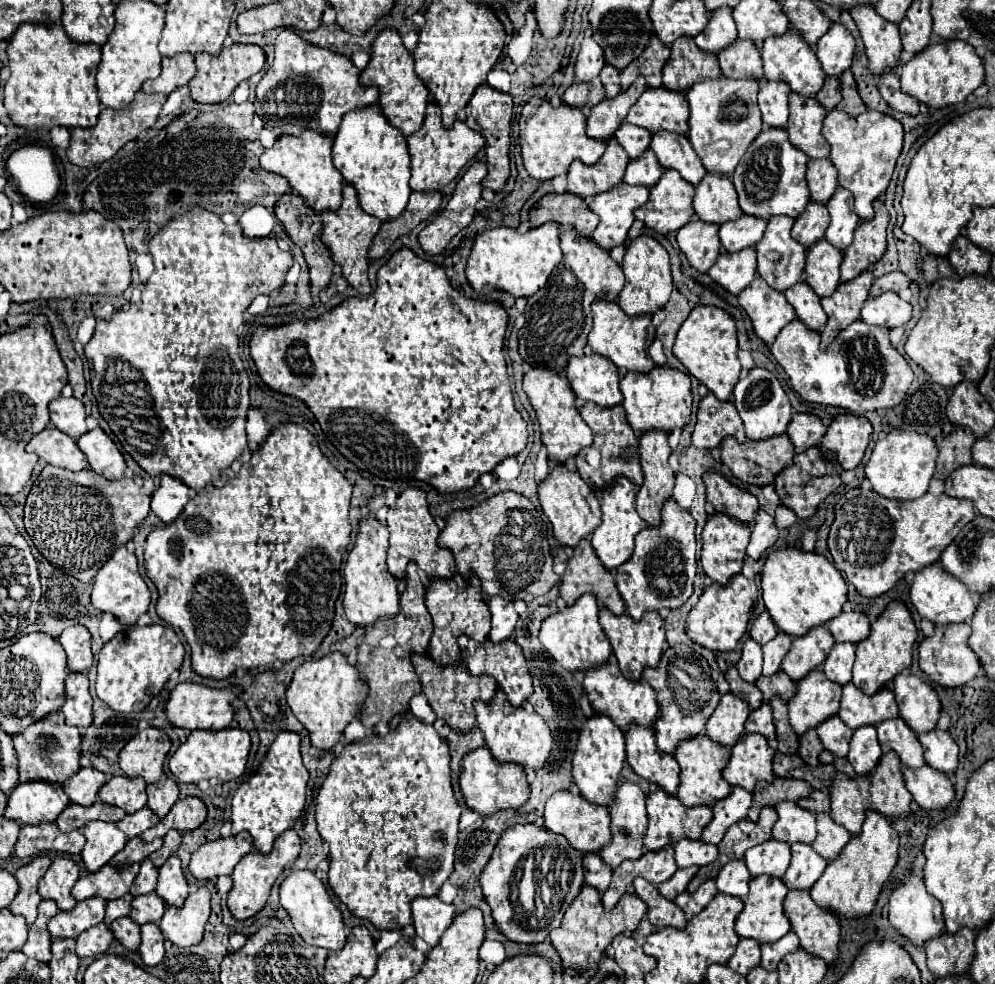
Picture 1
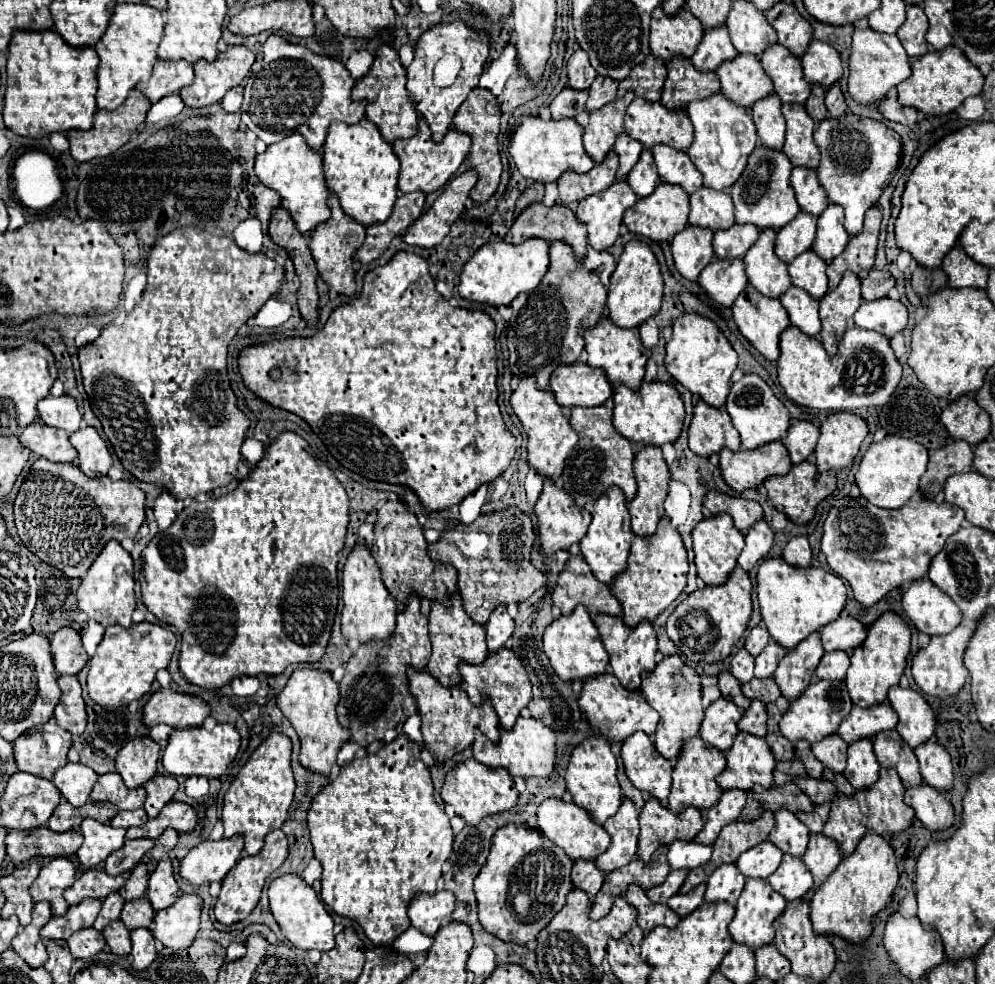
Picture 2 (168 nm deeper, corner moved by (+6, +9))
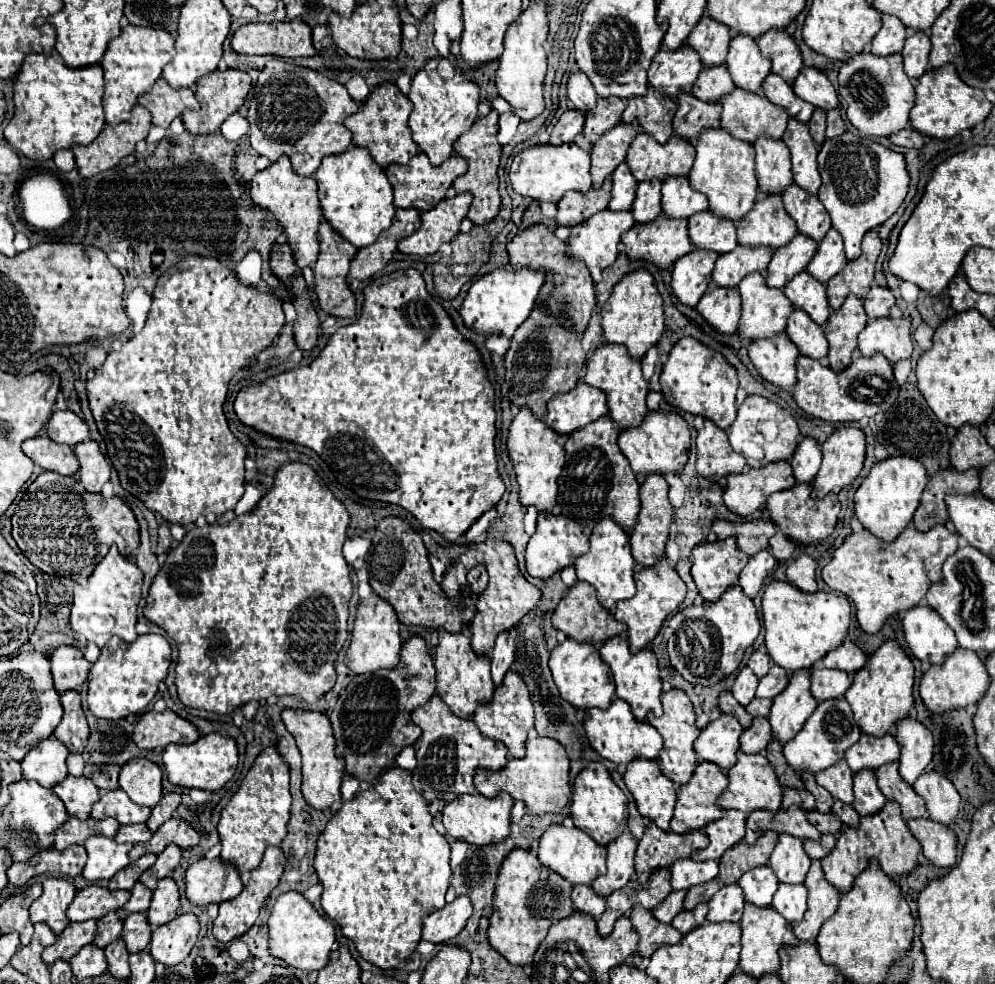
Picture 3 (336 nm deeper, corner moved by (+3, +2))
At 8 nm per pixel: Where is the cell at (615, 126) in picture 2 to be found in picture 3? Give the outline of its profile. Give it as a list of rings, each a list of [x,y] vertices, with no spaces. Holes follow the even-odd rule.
[[[619,122],[611,132],[599,136],[599,140],[591,148],[591,176],[593,186],[599,188],[605,176],[613,174],[613,170],[625,160],[627,148],[633,142],[635,134],[639,132],[639,124],[633,122]]]

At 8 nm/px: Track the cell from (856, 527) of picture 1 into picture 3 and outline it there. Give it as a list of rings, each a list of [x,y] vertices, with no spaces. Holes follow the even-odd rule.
[[[909,524],[893,542],[887,544],[875,540],[867,528],[861,528],[861,532],[847,534],[841,546],[833,550],[821,576],[831,590],[853,600],[861,628],[873,634],[891,614],[913,608],[925,598],[929,586],[939,582],[943,562],[957,550],[957,540],[959,534],[951,532],[945,524],[927,532],[919,532]]]

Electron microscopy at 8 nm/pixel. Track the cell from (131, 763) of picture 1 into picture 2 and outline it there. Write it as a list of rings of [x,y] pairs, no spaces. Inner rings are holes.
[[[138,737],[116,755],[116,771],[128,789],[142,787],[156,775],[160,747],[150,737]]]

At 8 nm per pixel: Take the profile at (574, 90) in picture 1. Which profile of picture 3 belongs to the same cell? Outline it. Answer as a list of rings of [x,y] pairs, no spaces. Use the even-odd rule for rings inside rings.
[[[567,110],[557,124],[551,130],[551,138],[549,144],[565,144],[565,142],[573,142],[573,136],[579,134],[583,130],[583,120],[585,120],[585,112],[575,112],[575,110]]]

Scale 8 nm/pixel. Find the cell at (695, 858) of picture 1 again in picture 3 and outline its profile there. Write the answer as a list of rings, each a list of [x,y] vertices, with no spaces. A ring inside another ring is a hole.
[[[691,858],[675,860],[671,866],[671,886],[673,890],[691,888],[695,884],[713,880],[717,872],[719,872],[719,866],[715,860],[703,860],[703,862],[695,862]]]

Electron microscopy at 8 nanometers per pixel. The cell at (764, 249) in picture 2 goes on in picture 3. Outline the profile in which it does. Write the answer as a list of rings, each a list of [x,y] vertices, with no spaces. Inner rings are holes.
[[[751,272],[751,276],[745,276],[739,282],[739,292],[741,292],[741,300],[743,300],[743,316],[739,322],[743,344],[747,344],[747,340],[771,338],[785,330],[785,322],[787,322],[789,314],[793,312],[793,304],[787,300],[783,290],[767,288],[763,272]]]

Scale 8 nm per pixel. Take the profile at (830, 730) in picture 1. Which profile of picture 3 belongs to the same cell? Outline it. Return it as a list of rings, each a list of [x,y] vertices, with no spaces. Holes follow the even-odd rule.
[[[841,760],[839,764],[833,764],[831,768],[827,768],[827,772],[819,772],[819,776],[815,776],[815,780],[827,788],[831,792],[833,798],[839,798],[845,804],[853,802],[853,772],[851,768],[847,768],[847,762]]]

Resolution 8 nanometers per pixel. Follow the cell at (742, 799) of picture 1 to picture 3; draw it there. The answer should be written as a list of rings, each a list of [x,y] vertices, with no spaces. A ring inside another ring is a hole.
[[[725,810],[723,818],[707,824],[705,828],[705,834],[709,836],[709,846],[703,850],[695,850],[691,858],[693,860],[719,860],[727,848],[743,840],[745,818],[747,816],[743,816],[743,812]]]

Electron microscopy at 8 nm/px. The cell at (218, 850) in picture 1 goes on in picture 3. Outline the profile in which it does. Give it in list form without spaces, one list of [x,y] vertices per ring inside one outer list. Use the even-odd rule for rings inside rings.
[[[201,858],[193,862],[185,872],[187,900],[195,906],[207,906],[211,902],[223,902],[239,896],[243,884],[239,872],[231,864],[223,864],[221,858]]]

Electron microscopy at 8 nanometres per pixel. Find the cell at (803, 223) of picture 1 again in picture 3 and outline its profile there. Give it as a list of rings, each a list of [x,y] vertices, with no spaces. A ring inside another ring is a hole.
[[[797,234],[789,244],[773,252],[773,258],[767,268],[767,284],[773,288],[783,288],[795,274],[807,268],[815,252],[815,240],[807,240],[807,236]]]

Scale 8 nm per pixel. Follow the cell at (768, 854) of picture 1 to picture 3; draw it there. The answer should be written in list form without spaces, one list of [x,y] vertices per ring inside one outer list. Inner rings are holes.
[[[771,866],[765,868],[755,868],[751,872],[745,872],[739,878],[739,886],[745,892],[745,900],[757,906],[769,906],[771,898],[777,890],[777,876],[775,872],[771,872]]]

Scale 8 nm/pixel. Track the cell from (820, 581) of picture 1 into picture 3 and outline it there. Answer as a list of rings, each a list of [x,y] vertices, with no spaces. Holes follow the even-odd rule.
[[[773,580],[763,594],[763,624],[767,654],[787,672],[811,668],[829,650],[837,648],[849,630],[851,606],[849,600],[835,592],[803,592],[789,582]]]

